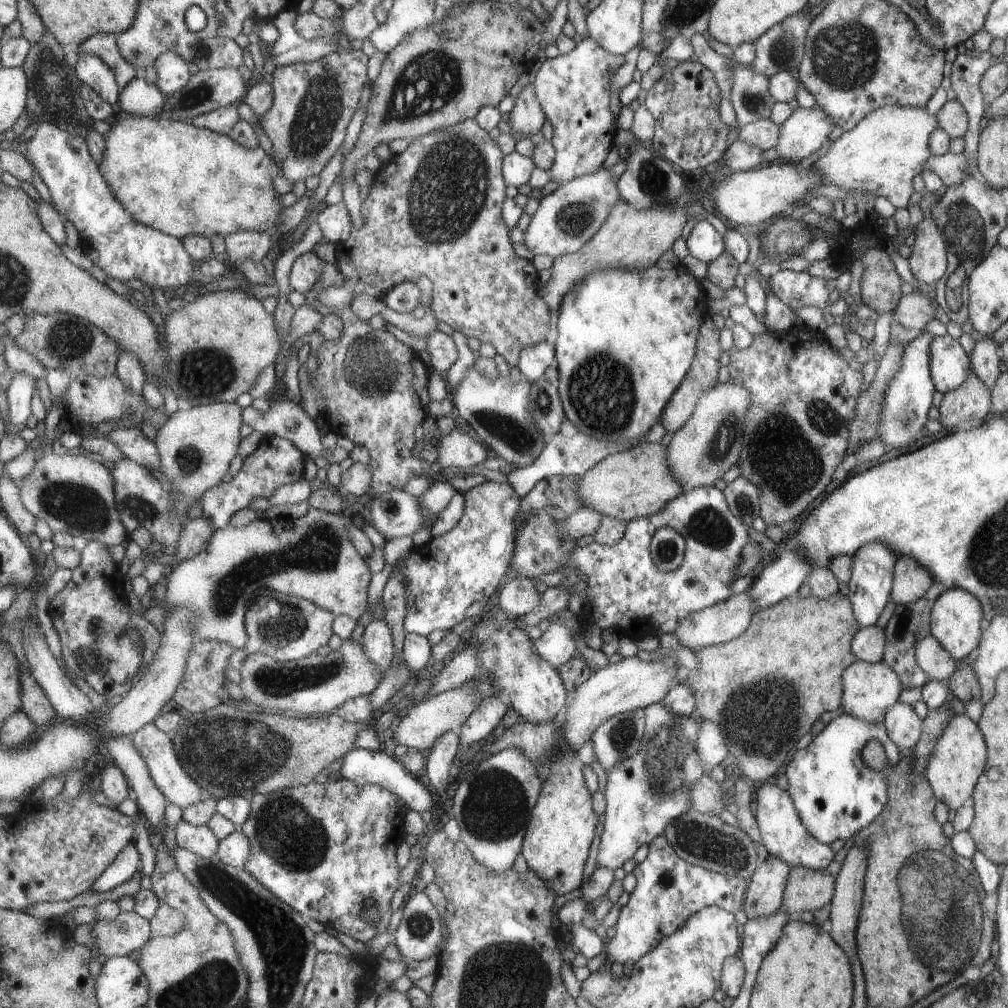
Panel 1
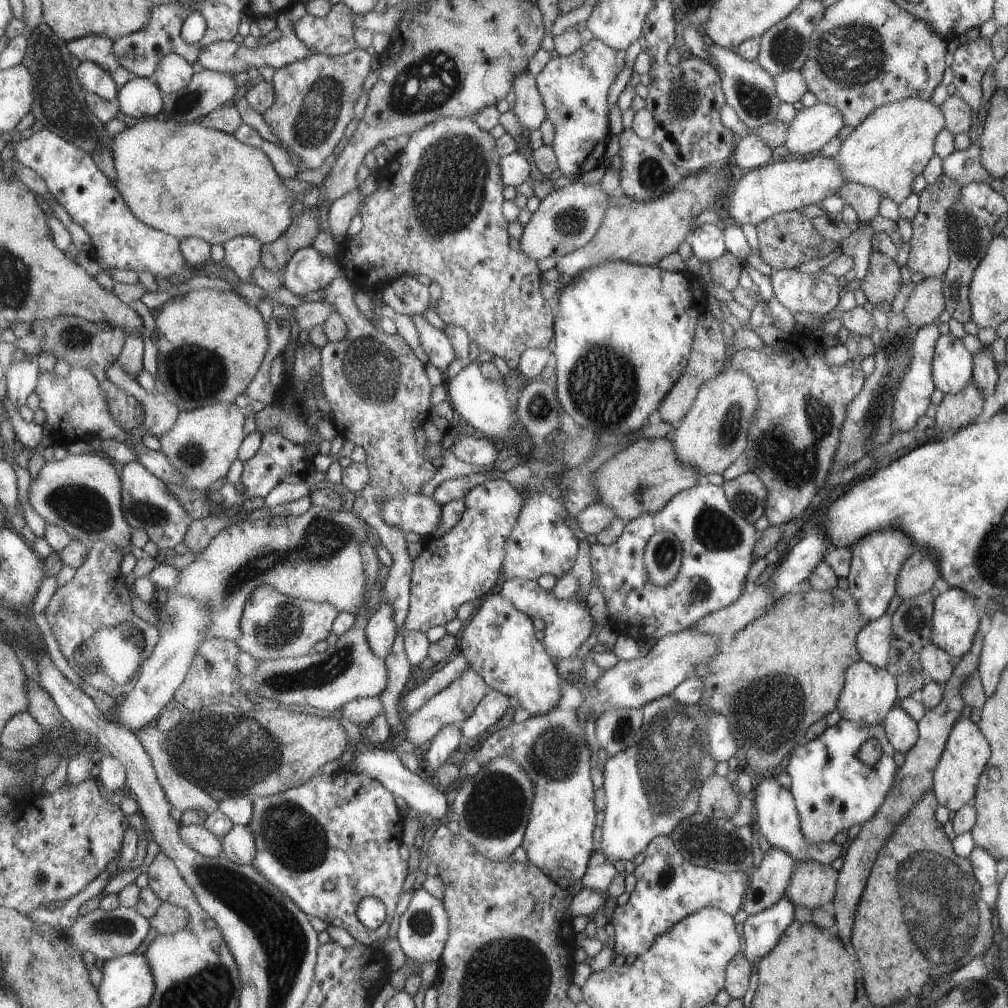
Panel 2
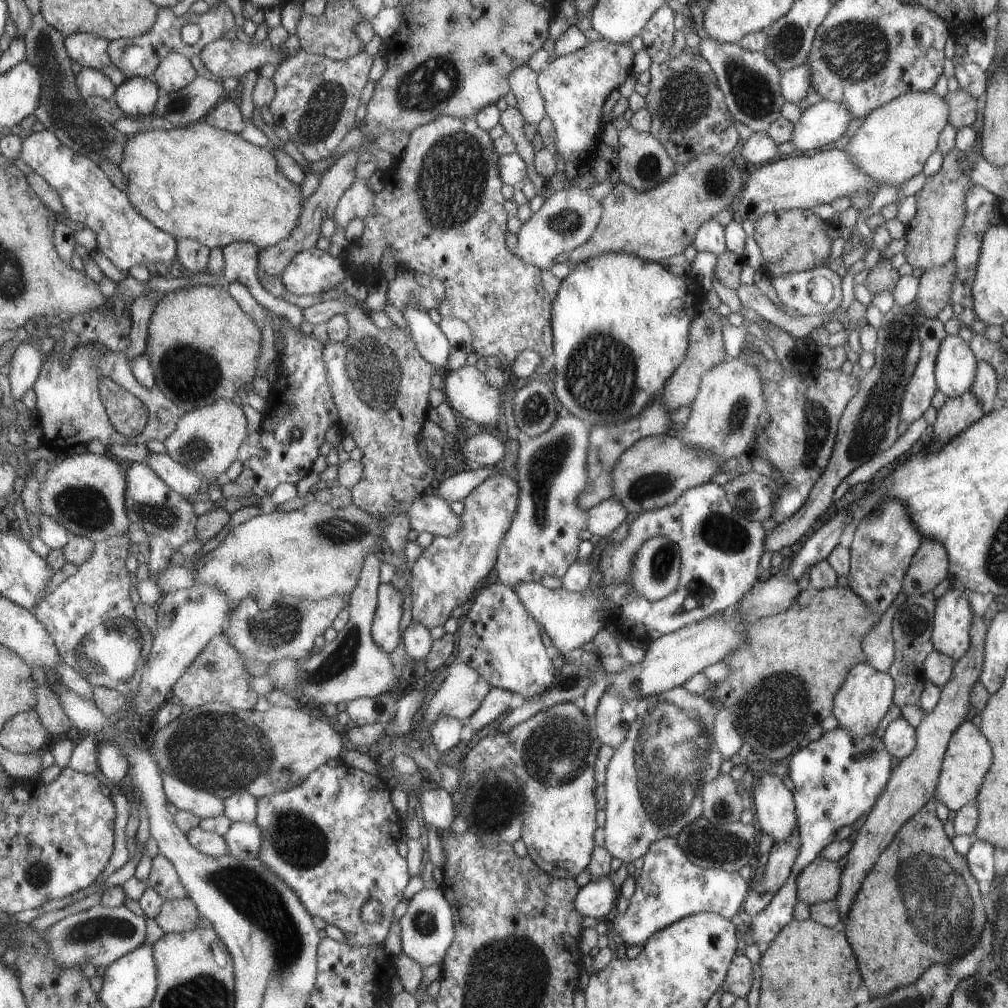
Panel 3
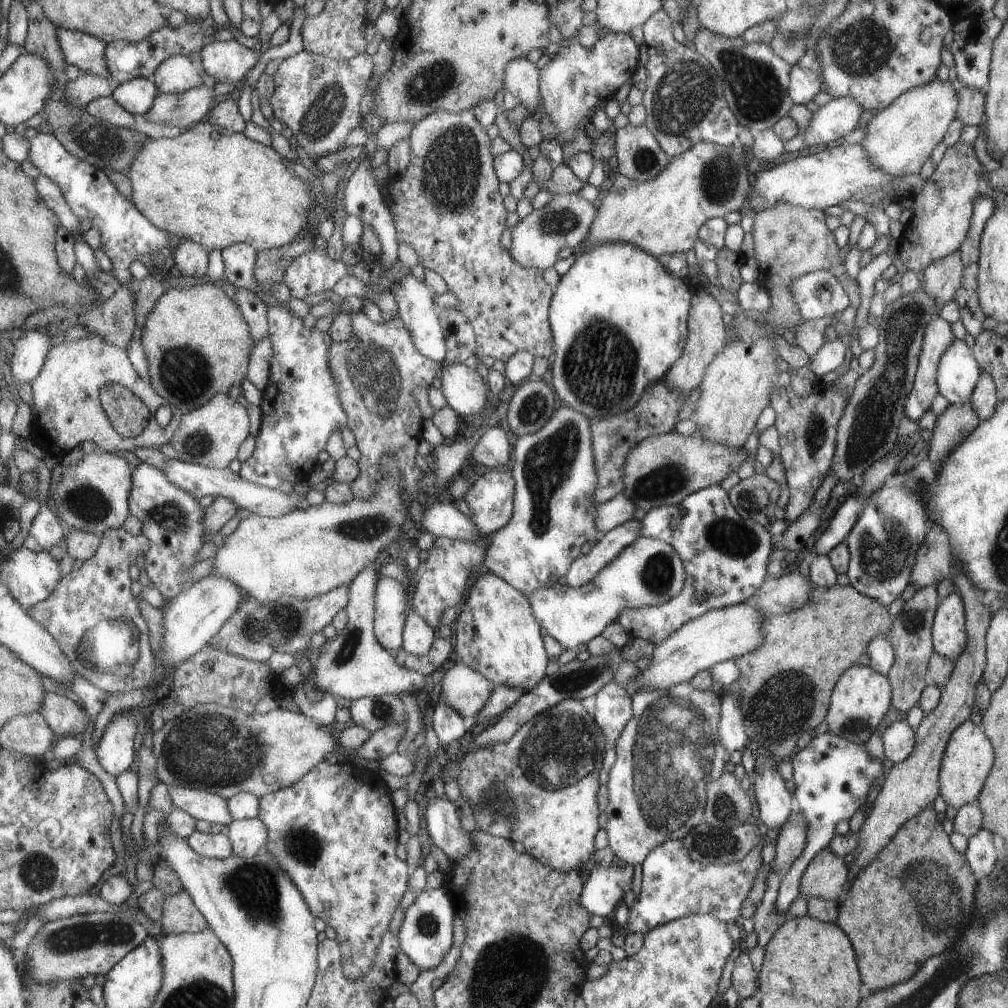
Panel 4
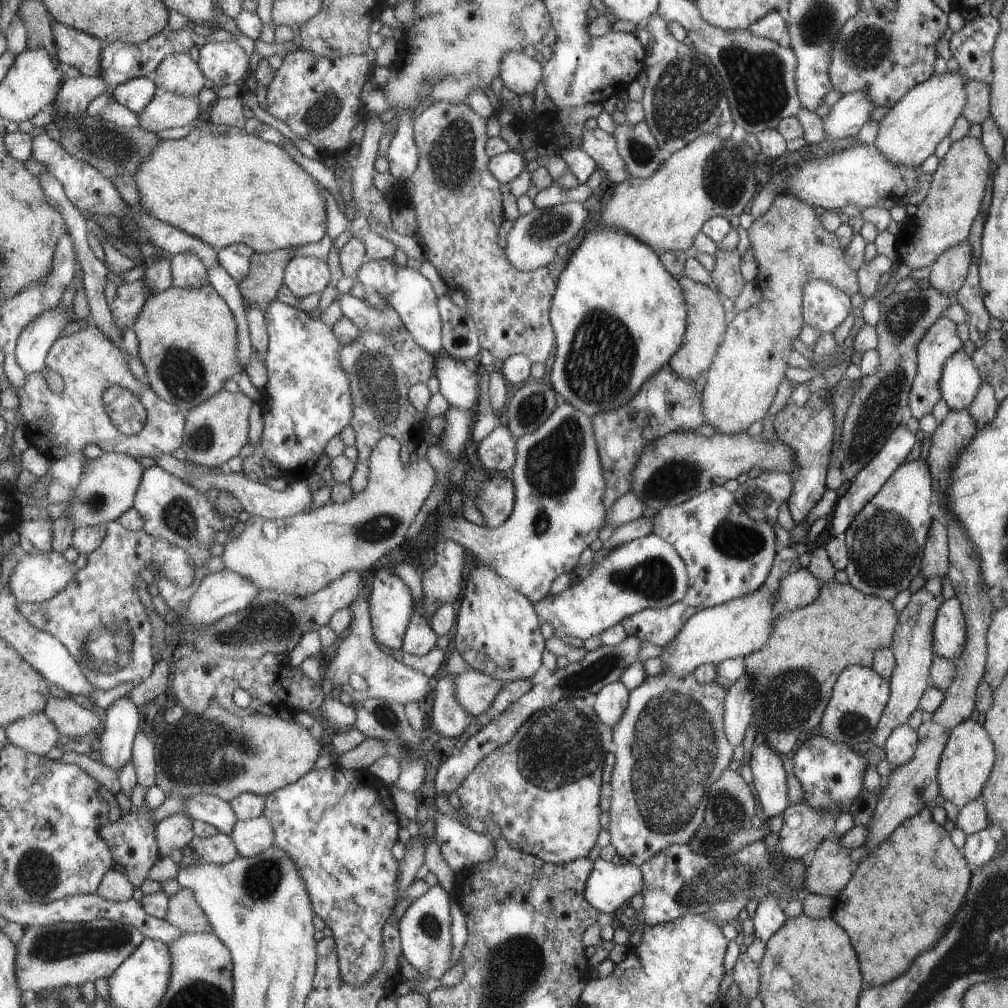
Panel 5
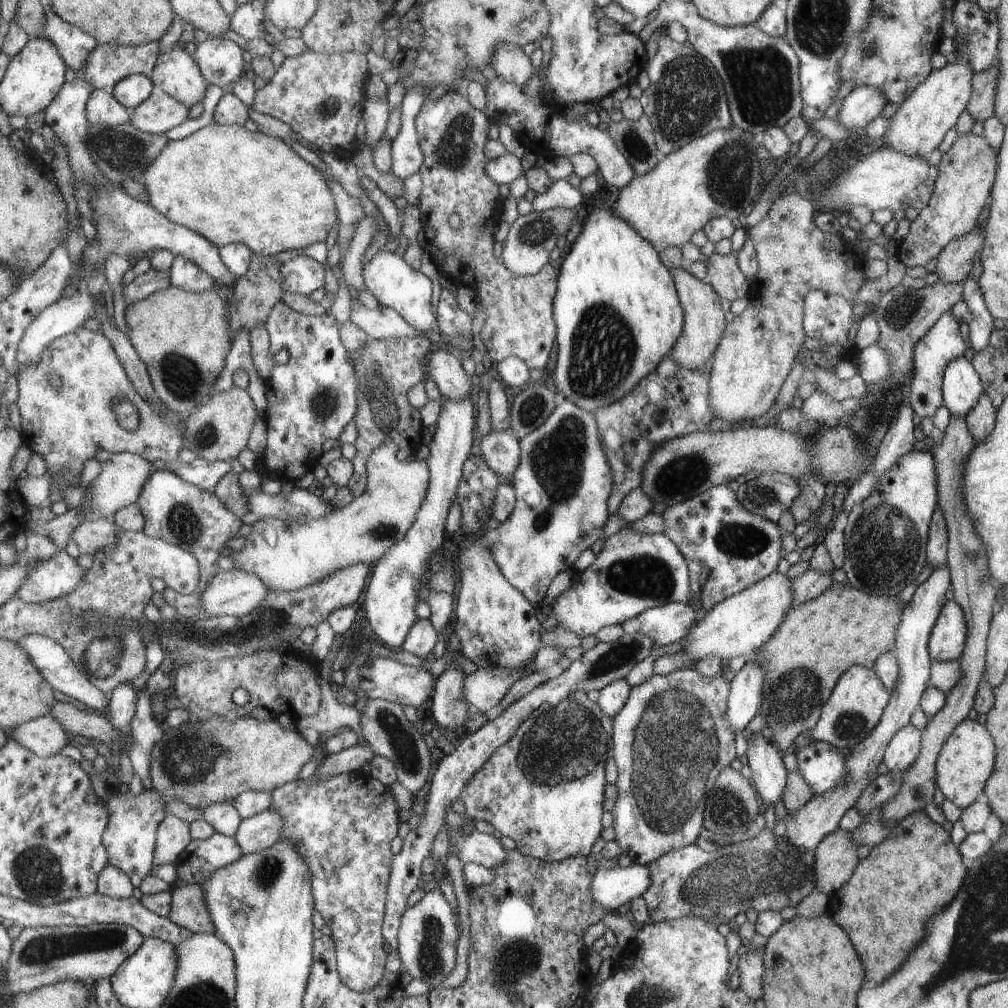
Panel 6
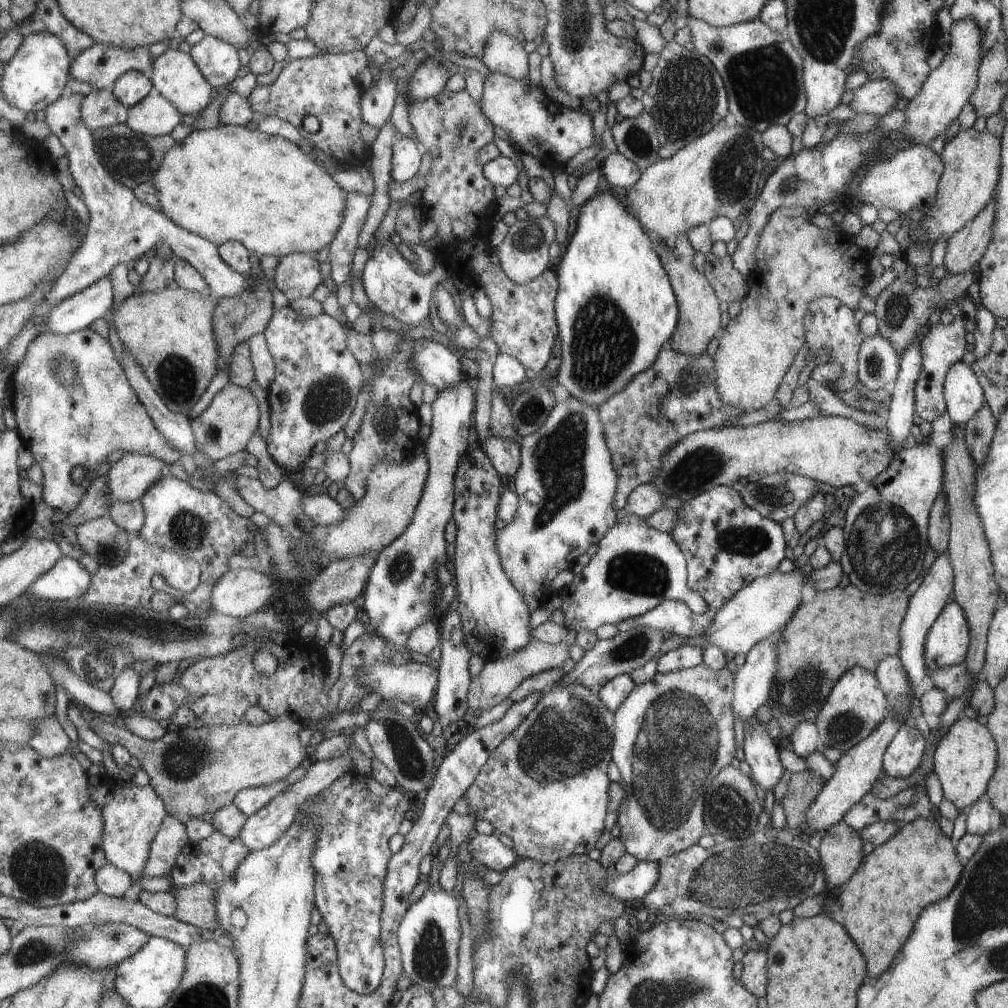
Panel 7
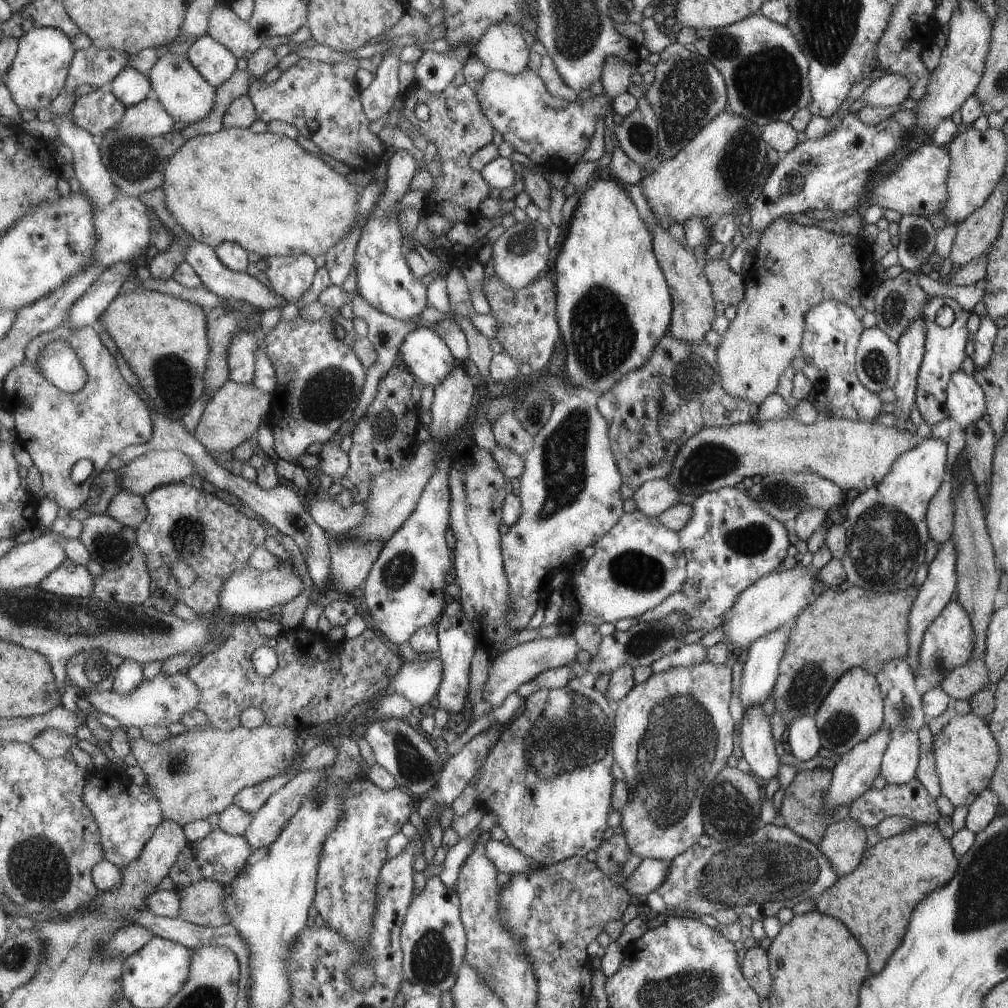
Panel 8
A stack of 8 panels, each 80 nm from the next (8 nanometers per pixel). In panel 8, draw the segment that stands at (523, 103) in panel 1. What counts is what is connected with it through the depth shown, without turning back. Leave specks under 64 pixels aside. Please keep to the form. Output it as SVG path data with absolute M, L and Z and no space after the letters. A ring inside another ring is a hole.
M496 22L486 30L473 48L477 57L488 70L495 69L509 74L520 73L527 67L528 46L517 23Z

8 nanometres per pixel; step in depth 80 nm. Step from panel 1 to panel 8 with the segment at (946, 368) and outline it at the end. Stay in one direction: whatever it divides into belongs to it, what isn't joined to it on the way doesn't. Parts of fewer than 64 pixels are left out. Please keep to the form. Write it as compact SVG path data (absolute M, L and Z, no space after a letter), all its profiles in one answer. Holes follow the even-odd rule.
M956 370L952 374L946 389L948 418L952 418L961 429L970 429L981 417L986 416L987 399L984 397L984 391L977 384L973 376L968 376L962 370Z

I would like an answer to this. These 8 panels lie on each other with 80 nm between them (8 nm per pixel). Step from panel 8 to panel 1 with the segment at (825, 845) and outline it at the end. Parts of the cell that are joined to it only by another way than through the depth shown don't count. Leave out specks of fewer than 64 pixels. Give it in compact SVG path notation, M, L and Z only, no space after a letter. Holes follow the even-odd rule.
M792 866L787 878L780 907L797 917L802 910L827 907L835 892L835 878L826 870L811 870L804 866Z

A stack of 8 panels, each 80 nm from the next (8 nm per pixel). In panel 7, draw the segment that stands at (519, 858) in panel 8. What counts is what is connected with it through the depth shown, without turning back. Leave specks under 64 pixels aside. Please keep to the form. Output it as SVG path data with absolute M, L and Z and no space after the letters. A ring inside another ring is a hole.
M497 834L477 835L463 846L464 858L475 859L485 868L493 869L499 873L515 865L519 856L512 849L503 845Z

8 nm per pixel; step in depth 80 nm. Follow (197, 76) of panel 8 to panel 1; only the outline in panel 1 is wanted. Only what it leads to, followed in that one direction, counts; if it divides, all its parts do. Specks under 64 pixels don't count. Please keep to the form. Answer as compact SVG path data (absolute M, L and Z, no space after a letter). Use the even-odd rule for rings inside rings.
M175 51L164 52L155 64L156 84L165 95L173 94L184 88L191 80L189 59L183 58Z

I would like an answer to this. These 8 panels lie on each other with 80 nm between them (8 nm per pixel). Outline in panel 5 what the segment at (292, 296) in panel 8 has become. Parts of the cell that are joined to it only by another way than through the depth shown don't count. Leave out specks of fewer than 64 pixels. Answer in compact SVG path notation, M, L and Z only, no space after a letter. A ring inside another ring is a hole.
M313 256L295 257L286 266L284 284L301 298L320 293L331 284L329 264Z

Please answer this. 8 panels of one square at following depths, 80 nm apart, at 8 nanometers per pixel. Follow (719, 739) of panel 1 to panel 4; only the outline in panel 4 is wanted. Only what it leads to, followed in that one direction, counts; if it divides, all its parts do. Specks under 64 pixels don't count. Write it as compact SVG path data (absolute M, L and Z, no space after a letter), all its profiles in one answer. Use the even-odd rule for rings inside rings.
M721 693L719 735L721 746L730 753L742 750L747 735L744 731L743 713L741 712L737 697L733 693Z

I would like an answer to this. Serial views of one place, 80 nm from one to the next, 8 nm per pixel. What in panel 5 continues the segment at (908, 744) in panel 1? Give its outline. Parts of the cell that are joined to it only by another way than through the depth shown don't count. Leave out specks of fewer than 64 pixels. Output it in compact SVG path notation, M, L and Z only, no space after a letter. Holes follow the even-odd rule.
M907 722L892 730L883 746L885 760L889 762L891 769L912 760L915 756L917 742L919 742L917 731Z

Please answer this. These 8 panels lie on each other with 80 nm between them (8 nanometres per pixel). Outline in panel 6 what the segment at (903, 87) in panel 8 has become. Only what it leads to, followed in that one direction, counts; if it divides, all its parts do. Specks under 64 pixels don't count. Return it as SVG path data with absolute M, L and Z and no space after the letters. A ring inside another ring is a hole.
M856 86L843 98L835 120L847 130L863 129L887 103L875 86Z

